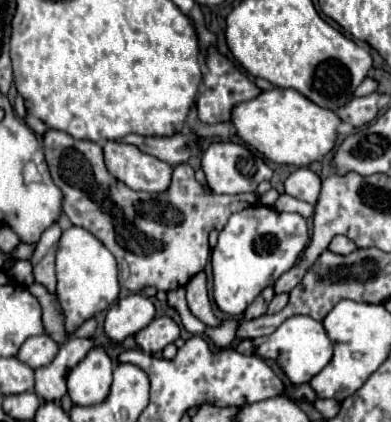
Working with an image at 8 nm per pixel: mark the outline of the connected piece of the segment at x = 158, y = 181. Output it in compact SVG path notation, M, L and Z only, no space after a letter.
M105 141L103 153L109 173L135 191L159 193L165 191L171 181L173 167L165 161L159 161L157 157L135 149L135 145Z

